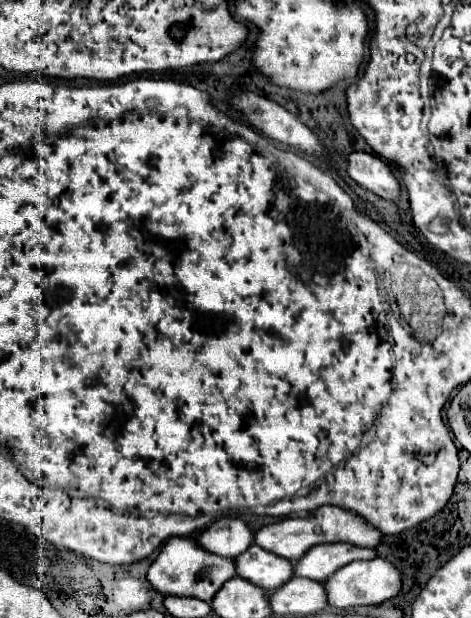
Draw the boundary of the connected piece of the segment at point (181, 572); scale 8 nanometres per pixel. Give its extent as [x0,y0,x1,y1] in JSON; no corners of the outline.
[147,538,235,602]

